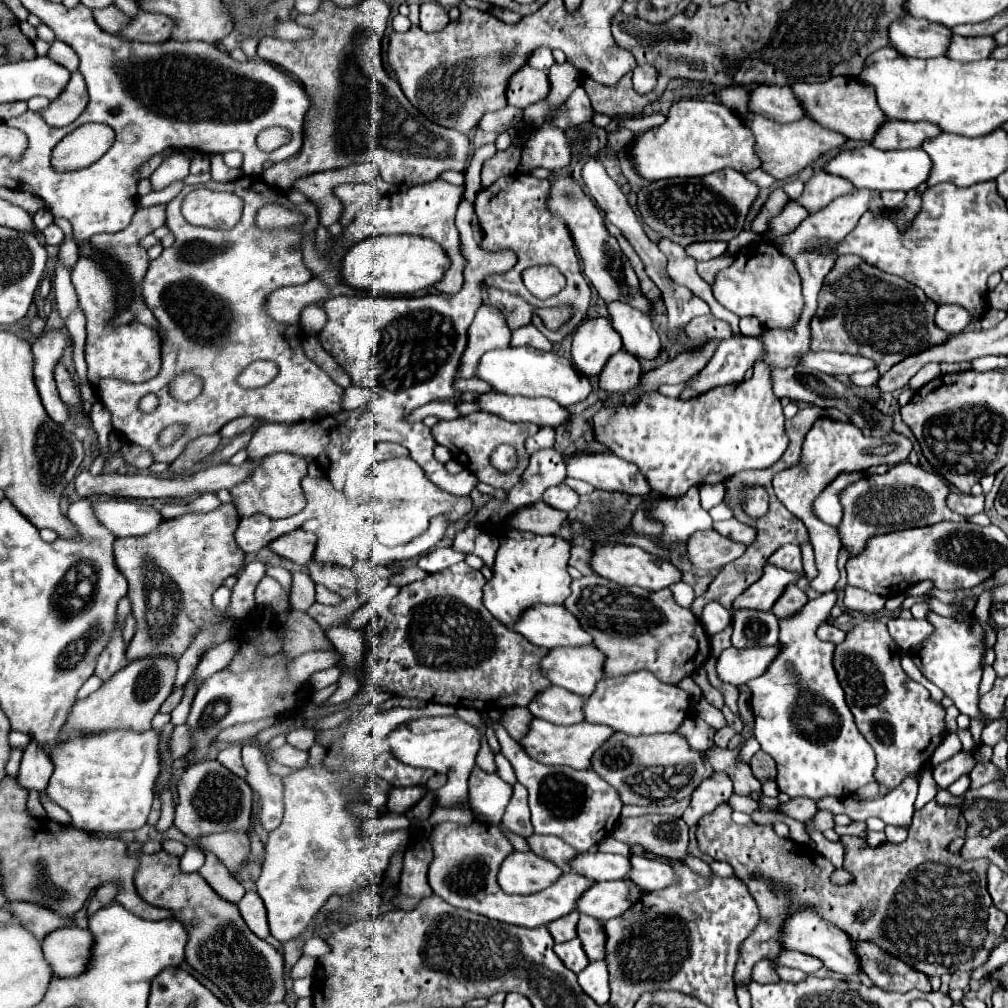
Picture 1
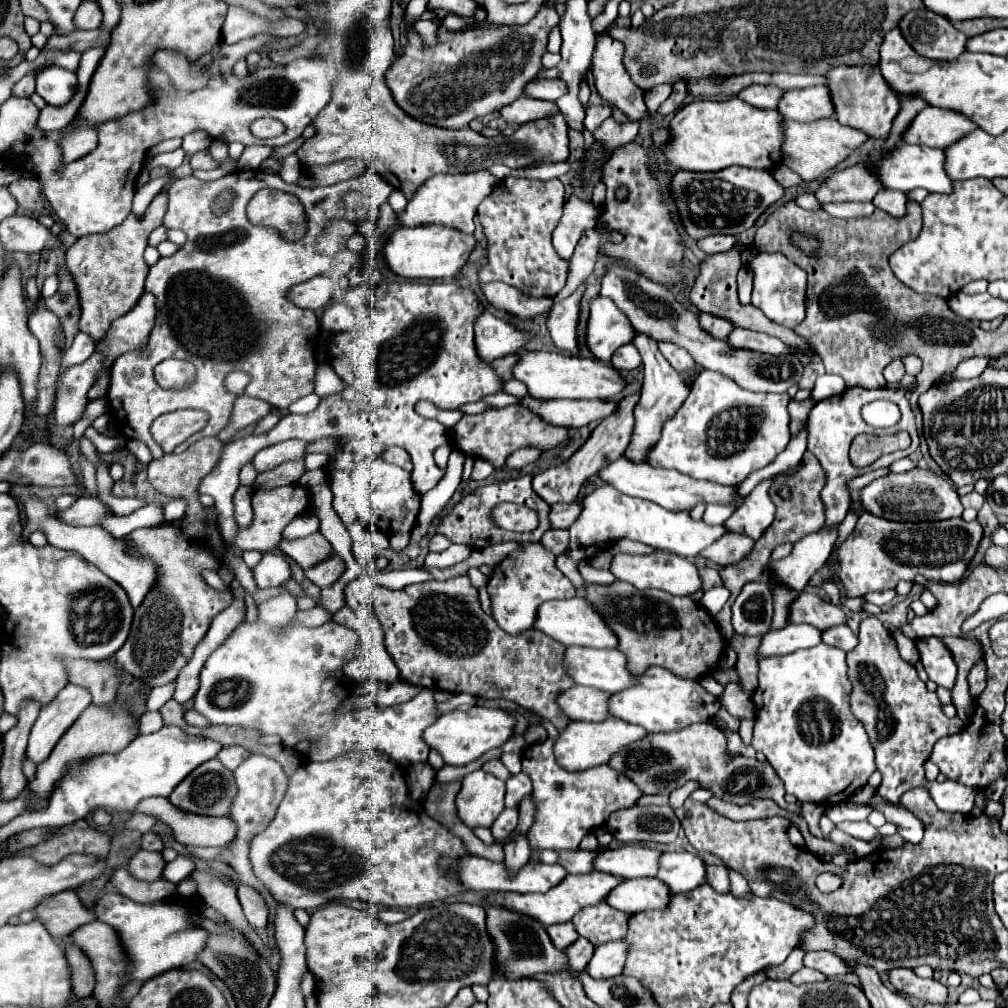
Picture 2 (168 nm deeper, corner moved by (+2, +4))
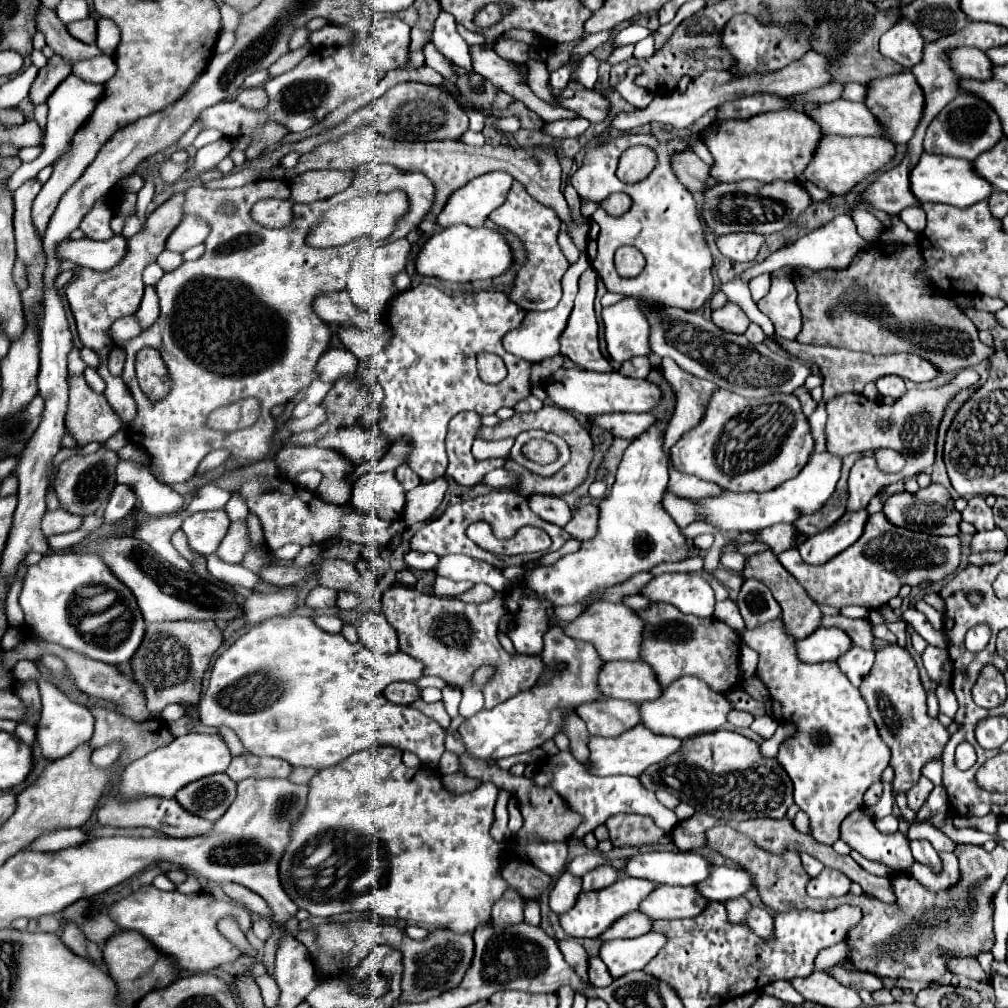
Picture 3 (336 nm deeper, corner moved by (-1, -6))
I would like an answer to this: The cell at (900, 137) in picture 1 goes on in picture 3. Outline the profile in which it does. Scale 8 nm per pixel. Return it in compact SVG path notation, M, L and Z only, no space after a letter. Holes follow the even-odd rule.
M958 95L944 107L944 111L940 111L940 115L928 127L924 137L924 151L934 155L948 155L974 161L982 151L994 147L1000 137L1002 137L1000 121L996 119L996 113L988 107L988 103L972 95Z

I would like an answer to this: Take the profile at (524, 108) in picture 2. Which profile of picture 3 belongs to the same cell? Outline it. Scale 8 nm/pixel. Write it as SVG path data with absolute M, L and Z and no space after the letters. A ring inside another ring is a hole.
M576 117L576 119L560 119L560 121L544 121L540 131L544 131L550 137L578 137L590 127L588 119Z

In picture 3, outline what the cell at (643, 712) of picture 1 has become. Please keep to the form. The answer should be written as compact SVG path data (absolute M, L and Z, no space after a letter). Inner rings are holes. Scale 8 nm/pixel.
M682 677L672 685L662 689L662 695L654 701L644 701L638 705L642 725L658 735L672 735L678 739L696 737L702 733L712 733L726 723L726 715L732 711L732 703L722 693L716 693L706 687L696 677Z

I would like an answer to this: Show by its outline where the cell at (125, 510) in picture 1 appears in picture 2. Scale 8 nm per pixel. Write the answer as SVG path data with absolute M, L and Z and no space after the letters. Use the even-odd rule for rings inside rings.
M81 495L69 509L57 511L55 515L69 525L99 525L99 519L107 515L107 507L95 497Z

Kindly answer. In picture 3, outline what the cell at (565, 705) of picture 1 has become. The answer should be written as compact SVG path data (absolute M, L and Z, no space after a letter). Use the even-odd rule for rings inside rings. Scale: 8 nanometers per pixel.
M596 699L576 707L578 717L586 723L590 735L620 735L640 723L638 705L620 699Z

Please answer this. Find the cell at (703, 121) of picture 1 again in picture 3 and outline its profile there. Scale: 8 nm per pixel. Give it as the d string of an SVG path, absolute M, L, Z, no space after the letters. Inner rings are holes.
M768 111L750 119L726 119L716 127L706 127L700 135L704 145L714 157L710 177L726 181L756 179L764 183L772 181L798 181L802 179L804 167L812 159L812 151L820 141L820 127L806 117L802 111Z

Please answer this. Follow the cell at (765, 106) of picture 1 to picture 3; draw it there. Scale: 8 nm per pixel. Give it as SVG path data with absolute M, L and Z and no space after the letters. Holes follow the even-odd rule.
M836 99L832 103L820 103L804 113L818 123L824 135L842 135L842 137L882 135L880 125L876 123L874 115L864 107L864 103Z

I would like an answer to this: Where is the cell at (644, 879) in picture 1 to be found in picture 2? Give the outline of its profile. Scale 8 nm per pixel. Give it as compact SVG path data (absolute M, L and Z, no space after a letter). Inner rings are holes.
M665 853L657 879L665 881L673 893L685 893L705 883L705 861L697 853Z

